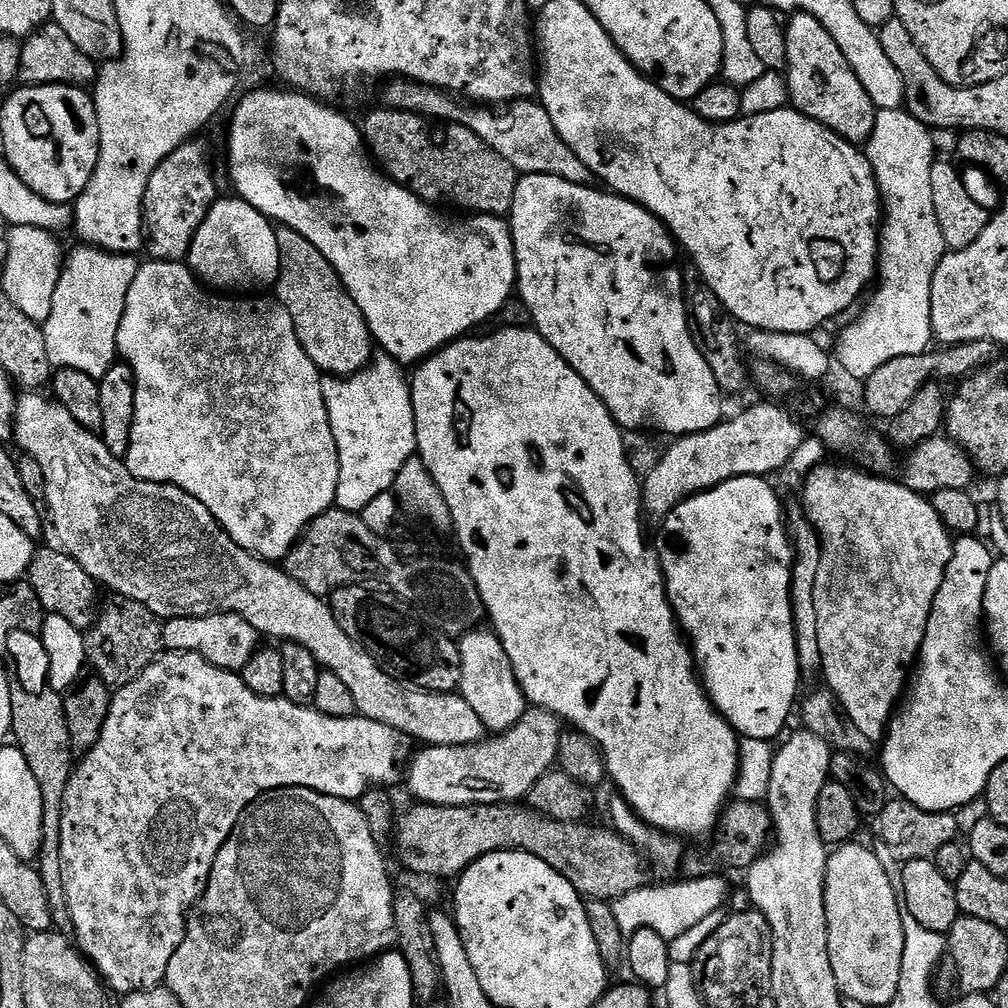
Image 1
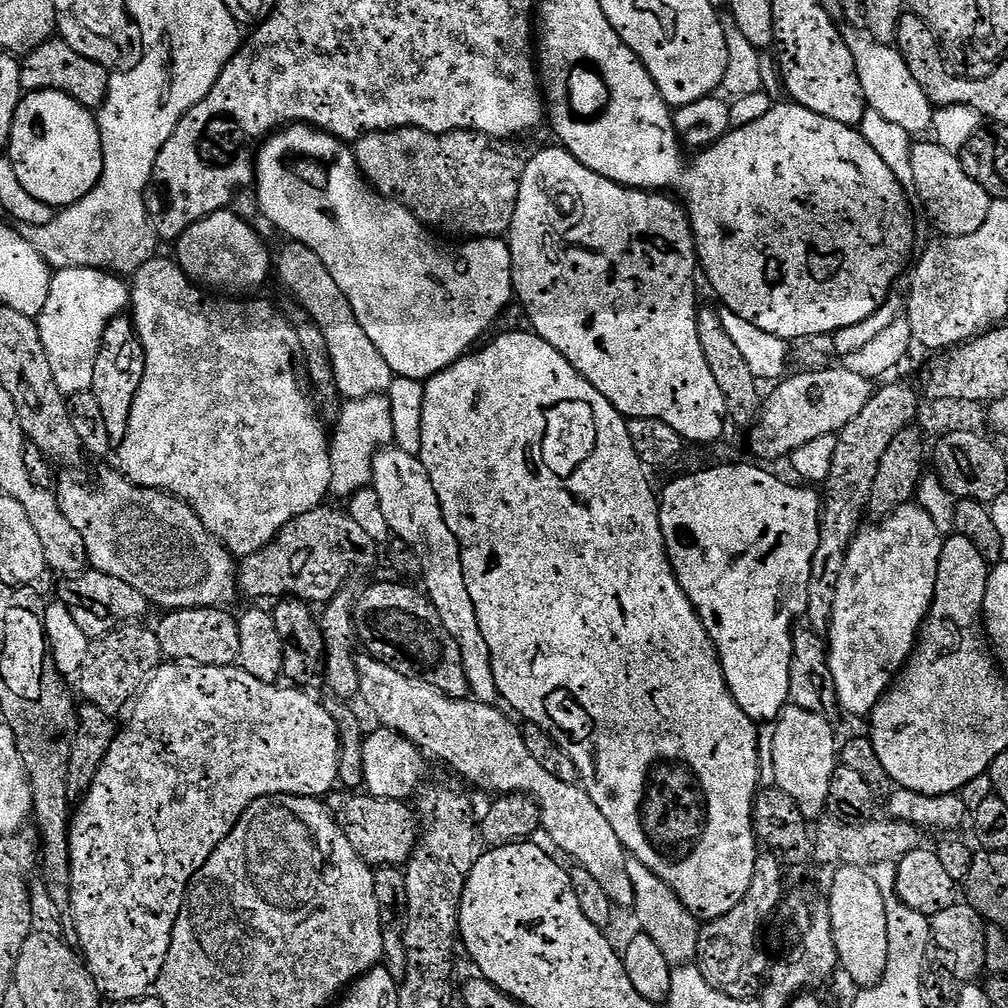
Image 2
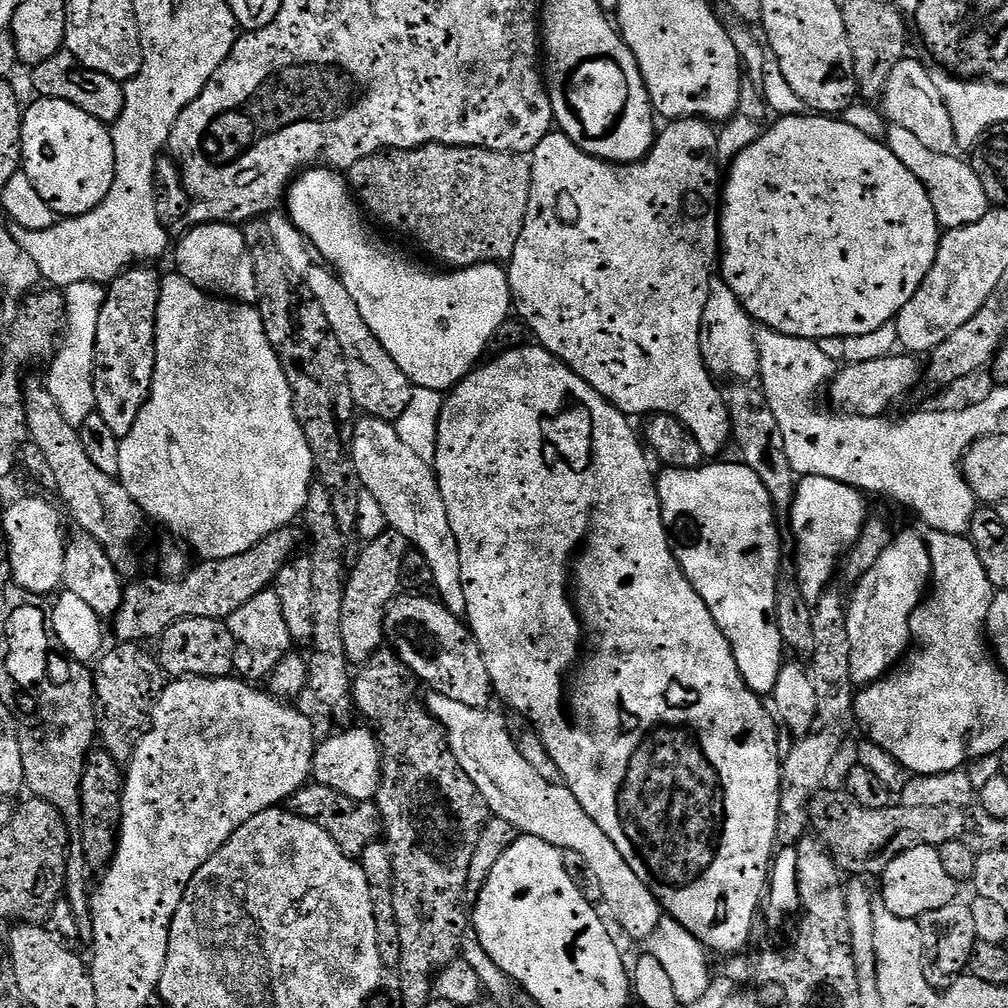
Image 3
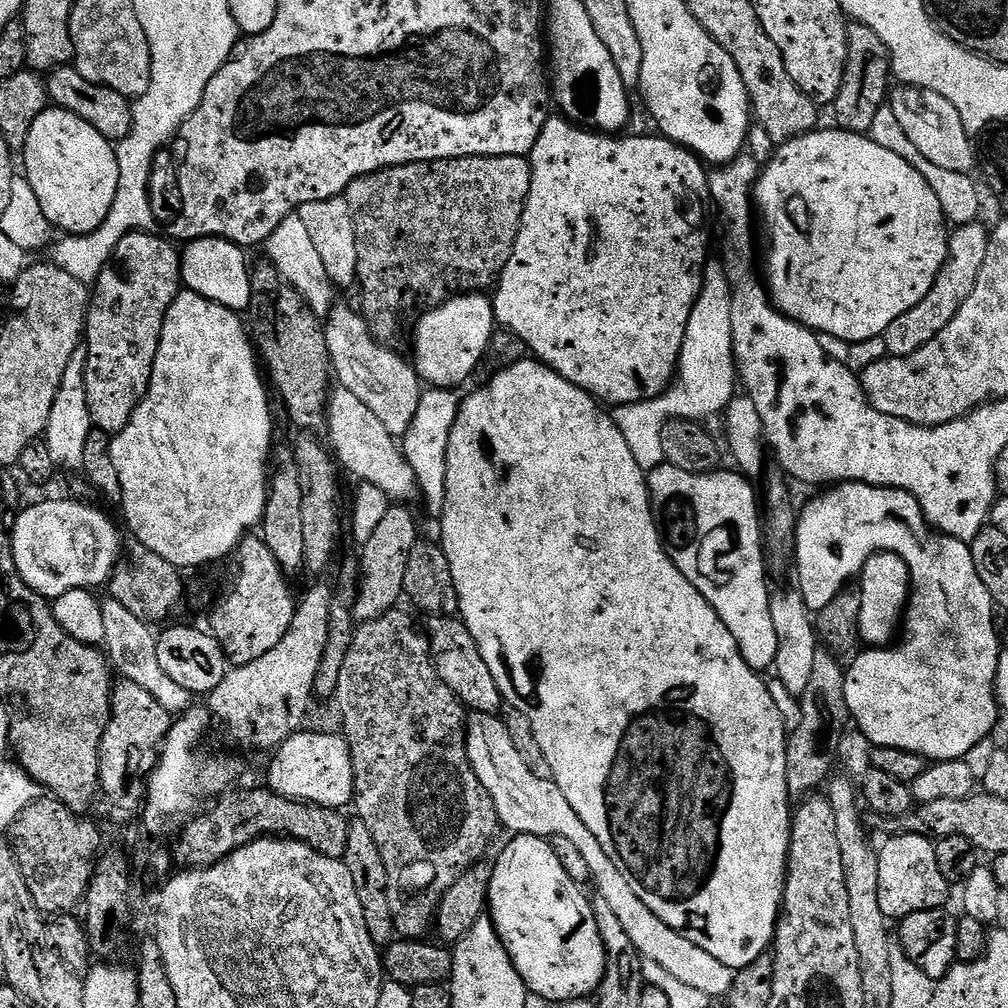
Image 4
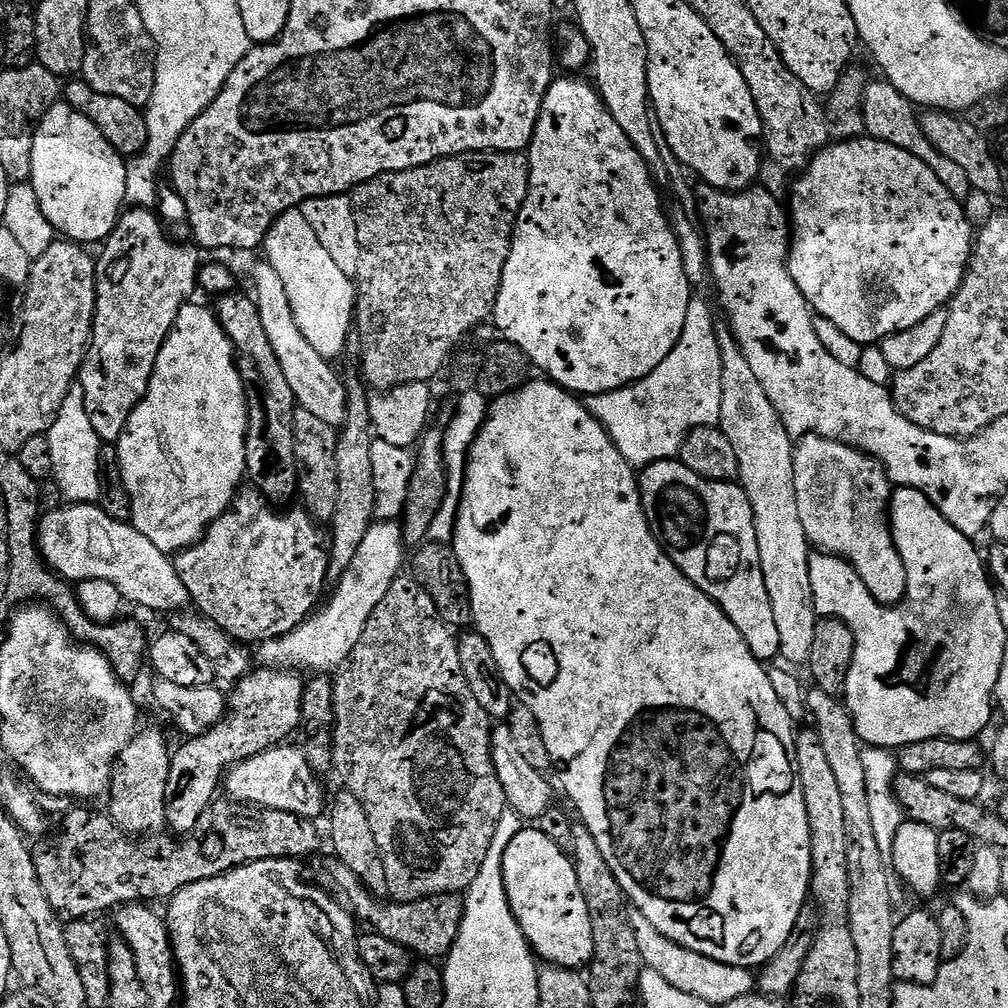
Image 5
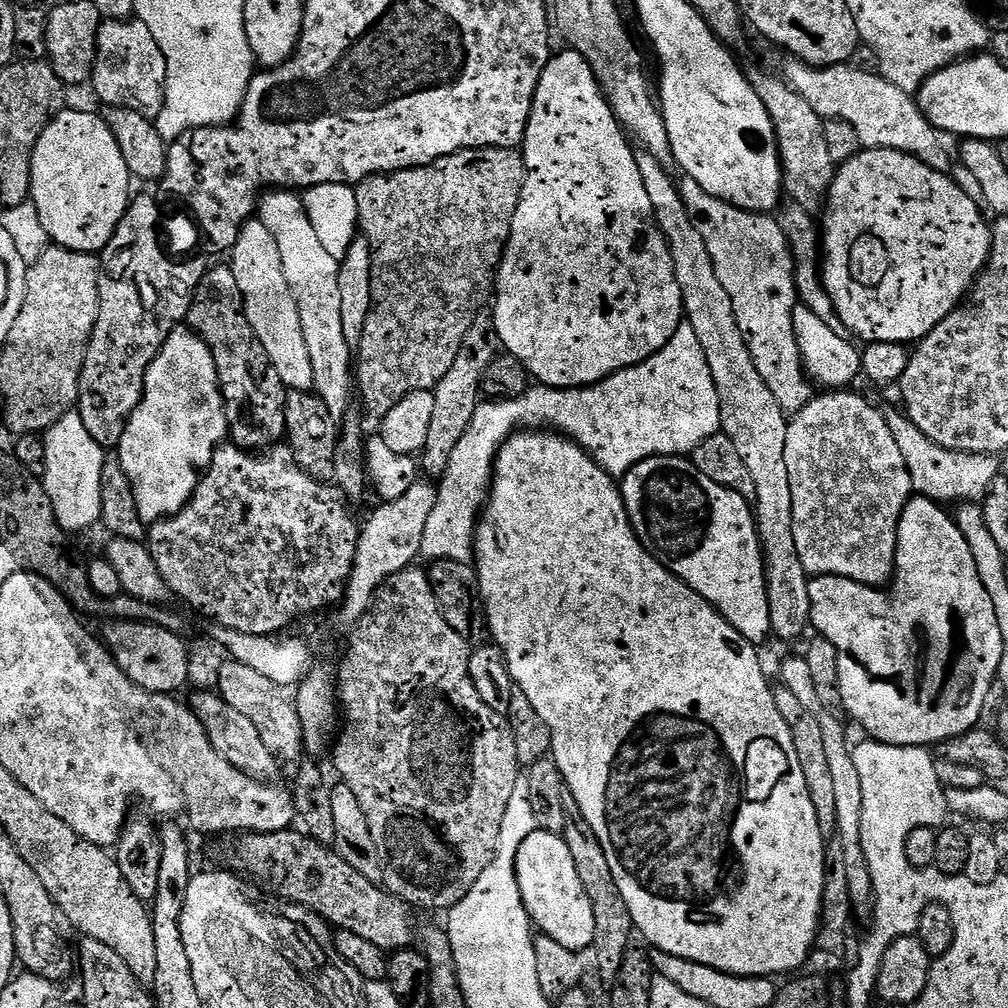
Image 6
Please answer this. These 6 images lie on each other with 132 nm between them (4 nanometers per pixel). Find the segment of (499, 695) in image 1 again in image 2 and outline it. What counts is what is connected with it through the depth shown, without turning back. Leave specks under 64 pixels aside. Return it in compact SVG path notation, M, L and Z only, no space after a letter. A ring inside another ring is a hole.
M395 446L385 447L374 458L370 486L378 494L379 505L389 522L391 535L406 542L406 546L410 546L414 554L422 558L423 591L438 610L442 626L450 630L450 638L454 638L454 642L458 642L458 650L462 650L462 662L471 695L482 704L495 705L498 693L494 682L492 651L490 646L486 646L486 638L482 638L482 626L478 622L474 602L470 599L470 590L466 590L466 574L462 570L458 538L454 538L454 534L450 534L450 526L446 526L442 502L438 502L438 494L434 494L434 482L430 482L426 466L422 466L419 456L406 454Z

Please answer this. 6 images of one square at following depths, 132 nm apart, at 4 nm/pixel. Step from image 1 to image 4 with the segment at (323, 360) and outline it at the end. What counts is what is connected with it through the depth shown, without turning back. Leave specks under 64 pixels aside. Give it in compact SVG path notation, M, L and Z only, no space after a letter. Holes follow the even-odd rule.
M333 307L326 316L324 333L326 334L326 346L330 350L332 359L332 370L339 387L350 390L361 402L366 402L370 410L374 410L374 415L390 430L390 434L397 438L403 437L404 432L410 426L414 414L418 414L418 402L422 395L422 381L417 374L415 367L408 364L396 352L391 352L387 343L374 338L370 326L364 321L363 315L355 307L339 308Z

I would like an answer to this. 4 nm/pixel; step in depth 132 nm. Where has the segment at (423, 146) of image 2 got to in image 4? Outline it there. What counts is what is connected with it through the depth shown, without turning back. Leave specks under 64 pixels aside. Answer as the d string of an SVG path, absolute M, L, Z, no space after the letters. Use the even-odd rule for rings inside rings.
M467 156L457 160L427 160L421 164L399 164L393 168L380 168L377 172L359 176L354 182L350 182L346 199L350 214L353 215L354 230L357 236L357 274L361 304L359 307L362 309L364 321L370 326L374 338L381 342L392 342L392 339L400 332L400 323L403 322L404 315L411 308L418 307L419 304L435 306L452 299L453 296L470 292L483 293L491 289L503 274L506 262L510 262L510 254L518 238L522 214L531 189L532 166L523 156Z

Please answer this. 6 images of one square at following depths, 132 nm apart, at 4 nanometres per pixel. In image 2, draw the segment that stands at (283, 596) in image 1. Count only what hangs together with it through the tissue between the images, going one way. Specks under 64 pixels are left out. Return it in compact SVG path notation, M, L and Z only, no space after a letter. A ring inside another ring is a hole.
M119 471L104 472L97 478L96 484L83 484L80 480L71 480L70 477L61 475L58 480L58 497L62 514L66 516L70 525L82 536L88 551L88 563L93 569L102 574L110 574L110 578L118 578L121 582L127 582L128 585L134 586L138 594L142 594L148 600L149 605L156 604L160 610L179 610L182 608L215 608L217 606L228 606L235 596L238 596L238 564L231 552L225 548L224 543L211 536L202 522L198 518L196 511L190 507L184 500L179 500L171 492L163 492L157 488L139 488L135 482L128 479L127 476ZM367 654L357 655L356 661L360 675L359 699L364 700L365 706L370 711L376 712L383 727L402 734L429 757L437 756L438 759L445 760L454 771L466 779L473 780L476 784L485 784L492 794L522 792L526 796L531 796L540 806L543 835L548 835L566 855L573 856L579 867L590 870L590 874L598 878L602 890L610 894L612 903L617 909L631 909L635 905L634 882L630 880L628 869L630 857L625 852L618 834L614 834L610 822L606 822L606 814L602 814L602 810L594 806L590 794L584 791L579 783L567 784L550 774L526 748L521 729L516 724L512 725L499 712L499 707L482 704L475 698L451 700L446 694L442 694L442 690L430 686L430 682L422 682L418 678L406 678L406 674L398 674L398 670Z

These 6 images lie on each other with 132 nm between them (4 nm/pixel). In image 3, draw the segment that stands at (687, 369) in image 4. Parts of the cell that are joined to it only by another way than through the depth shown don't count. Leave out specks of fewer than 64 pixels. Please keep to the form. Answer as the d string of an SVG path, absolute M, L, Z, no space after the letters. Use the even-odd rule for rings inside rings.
M722 278L710 282L710 298L706 298L706 310L702 310L700 349L704 364L713 377L732 376L736 382L752 382L760 375L760 355L756 345L757 329L754 321L738 302L734 290Z

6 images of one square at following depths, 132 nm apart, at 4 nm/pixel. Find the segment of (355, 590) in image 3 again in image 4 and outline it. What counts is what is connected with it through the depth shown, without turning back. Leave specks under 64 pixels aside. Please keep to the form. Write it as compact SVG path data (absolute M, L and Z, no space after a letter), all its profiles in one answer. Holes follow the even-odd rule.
M400 502L393 503L374 531L374 536L362 546L364 557L358 560L358 564L362 569L362 576L364 572L365 580L362 580L356 594L354 616L357 621L376 620L401 603L410 554L421 539L420 532L416 529L416 516L408 508L411 507Z

